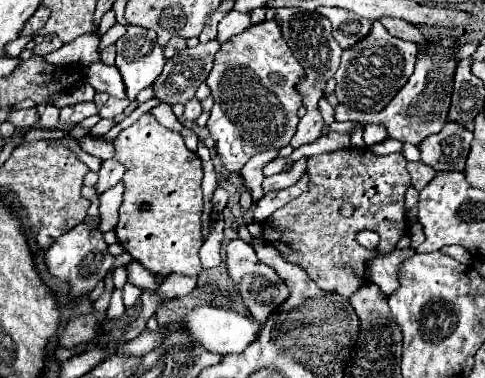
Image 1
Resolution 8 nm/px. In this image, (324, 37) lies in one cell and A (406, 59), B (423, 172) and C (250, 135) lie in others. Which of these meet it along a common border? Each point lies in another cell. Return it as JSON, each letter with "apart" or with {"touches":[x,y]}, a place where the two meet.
{"A":{"touches":[339,63]},"B":"apart","C":{"touches":[294,57]}}

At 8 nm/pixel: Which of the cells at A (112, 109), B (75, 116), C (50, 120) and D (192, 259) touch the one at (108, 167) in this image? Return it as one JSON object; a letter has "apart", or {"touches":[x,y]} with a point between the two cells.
{"A":"apart","B":"apart","C":"apart","D":{"touches":[122,165]}}

